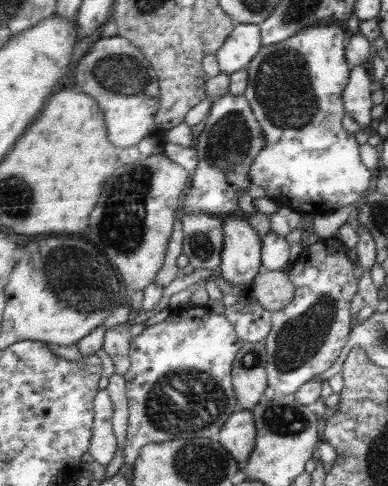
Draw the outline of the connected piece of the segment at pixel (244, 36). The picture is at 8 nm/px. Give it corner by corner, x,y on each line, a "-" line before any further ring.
236,24
236,29
227,37
217,56
220,72
224,74
247,70
254,55
263,46
258,24

